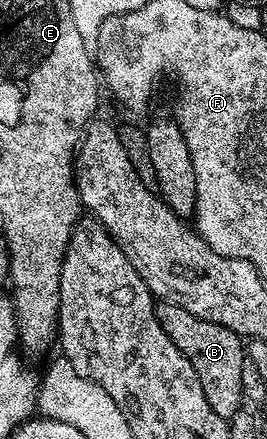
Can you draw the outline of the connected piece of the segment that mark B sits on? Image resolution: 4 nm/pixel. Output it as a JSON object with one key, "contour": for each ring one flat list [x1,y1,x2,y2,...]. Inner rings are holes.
{"contour":[[158,300,156,310,159,326,194,367,211,409,217,415,231,419,235,411,239,411,243,399,243,363,247,356,242,338,219,323,191,315,191,311,179,307,173,301]]}

